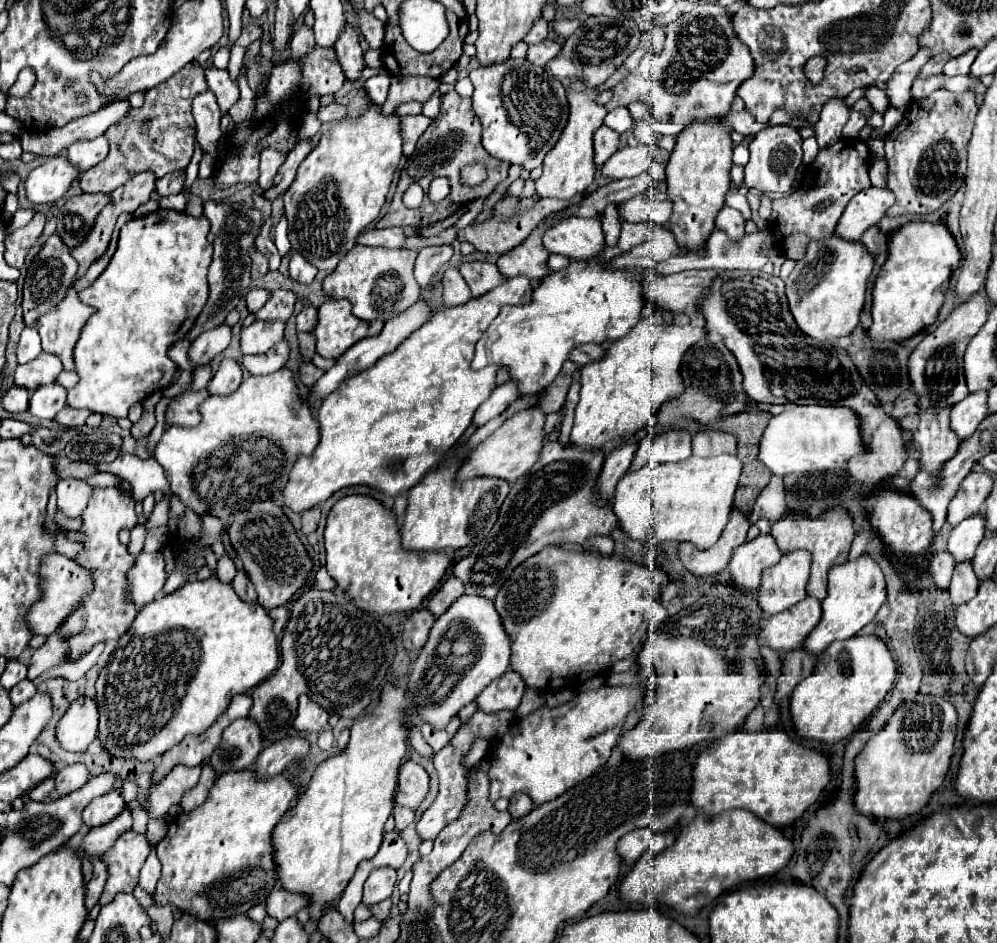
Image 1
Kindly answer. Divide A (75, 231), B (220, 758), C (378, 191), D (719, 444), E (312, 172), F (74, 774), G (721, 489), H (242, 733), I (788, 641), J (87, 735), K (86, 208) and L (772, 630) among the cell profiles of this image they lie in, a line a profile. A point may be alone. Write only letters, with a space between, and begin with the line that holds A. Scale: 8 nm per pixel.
A K
B H
C E
D
F
G
I L
J

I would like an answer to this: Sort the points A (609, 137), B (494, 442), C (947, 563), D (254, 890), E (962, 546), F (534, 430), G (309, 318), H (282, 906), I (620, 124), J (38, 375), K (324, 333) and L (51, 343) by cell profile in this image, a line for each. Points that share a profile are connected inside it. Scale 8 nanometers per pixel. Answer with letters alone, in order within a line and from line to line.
A
B F
C
D
E
G
H
I
J
K
L

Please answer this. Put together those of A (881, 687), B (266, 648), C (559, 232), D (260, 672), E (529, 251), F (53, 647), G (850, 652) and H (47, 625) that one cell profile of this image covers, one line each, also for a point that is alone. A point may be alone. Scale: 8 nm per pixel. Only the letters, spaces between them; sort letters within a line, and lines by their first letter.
A G
B D
C
E
F
H

